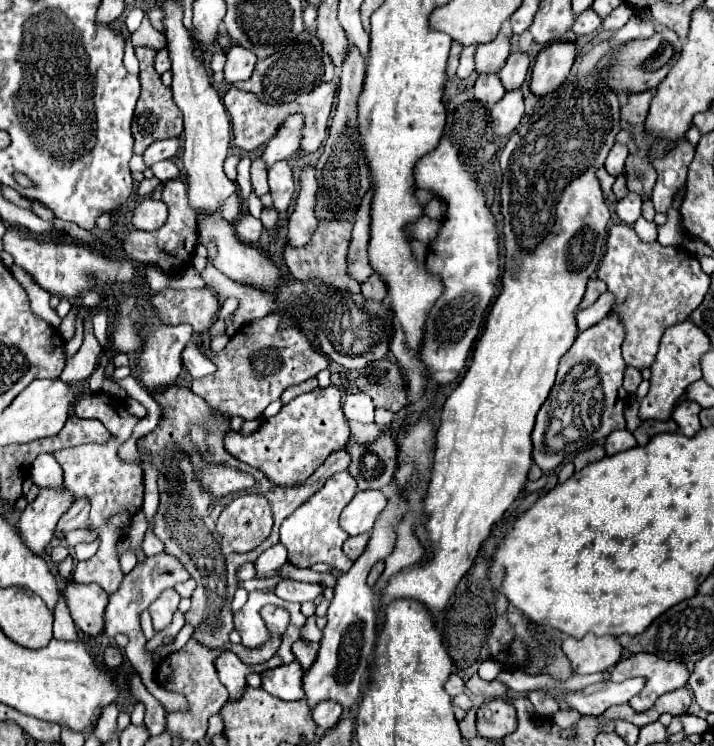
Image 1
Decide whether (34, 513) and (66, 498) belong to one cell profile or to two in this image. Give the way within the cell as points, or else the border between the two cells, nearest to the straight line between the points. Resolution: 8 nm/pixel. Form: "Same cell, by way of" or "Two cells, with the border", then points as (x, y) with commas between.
Same cell, by way of (38, 517)

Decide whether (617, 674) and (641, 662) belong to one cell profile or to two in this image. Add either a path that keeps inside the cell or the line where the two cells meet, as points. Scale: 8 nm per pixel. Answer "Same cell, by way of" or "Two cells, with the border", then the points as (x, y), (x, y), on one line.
Same cell, by way of (629, 663)

